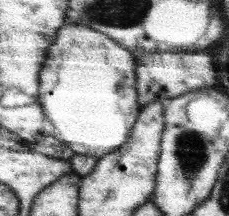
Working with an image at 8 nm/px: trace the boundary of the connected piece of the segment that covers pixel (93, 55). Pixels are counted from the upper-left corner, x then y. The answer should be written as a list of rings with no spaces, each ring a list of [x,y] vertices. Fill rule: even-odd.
[[[66,24],[61,28],[58,33],[56,42],[49,48],[49,57],[46,61],[45,67],[42,69],[41,74],[41,103],[45,107],[47,117],[50,120],[51,130],[58,135],[58,138],[64,140],[69,144],[71,149],[74,149],[77,153],[98,157],[99,160],[106,155],[110,155],[125,146],[130,142],[134,134],[134,127],[137,126],[138,119],[141,118],[141,112],[143,111],[141,105],[141,93],[138,88],[138,54],[130,52],[129,48],[126,48],[123,44],[120,44],[117,40],[114,40],[112,36],[108,36],[104,32],[94,30],[89,26],[83,24]]]

